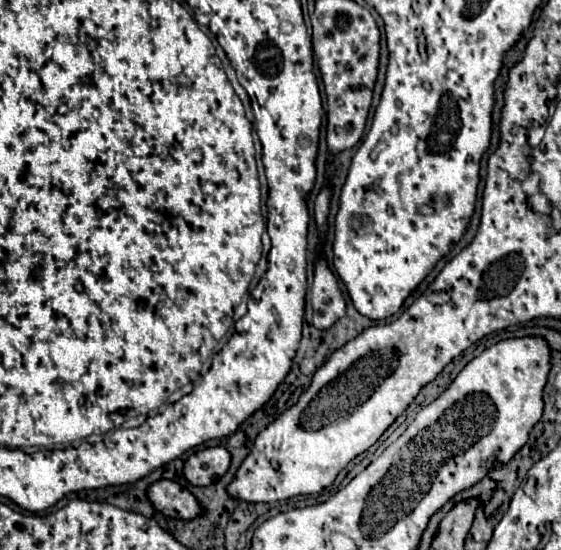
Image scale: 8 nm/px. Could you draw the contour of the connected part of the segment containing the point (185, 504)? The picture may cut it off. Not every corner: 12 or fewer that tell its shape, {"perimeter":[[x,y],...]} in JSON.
{"perimeter":[[159,480],[147,496],[159,512],[189,520],[197,498],[177,482]]}

